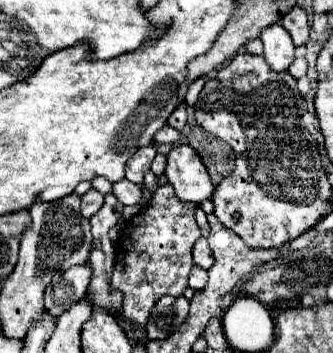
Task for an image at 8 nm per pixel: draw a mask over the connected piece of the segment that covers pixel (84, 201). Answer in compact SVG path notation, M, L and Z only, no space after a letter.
M91 188L87 194L81 196L81 214L85 218L91 218L101 208L101 204L103 204L103 194Z

